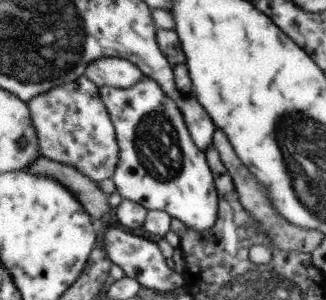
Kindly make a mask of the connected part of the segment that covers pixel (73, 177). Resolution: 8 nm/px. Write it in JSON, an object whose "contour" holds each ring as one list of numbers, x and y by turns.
{"contour":[[38,157,26,169,27,172,50,176,53,180,59,181,59,184,65,186,77,197,79,204,82,204,93,220,101,218,109,210,105,194,97,188,97,183,90,177,83,176,83,173,76,168,63,166,63,164,45,157]]}

